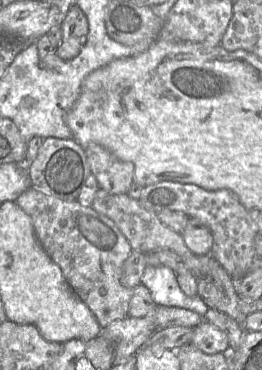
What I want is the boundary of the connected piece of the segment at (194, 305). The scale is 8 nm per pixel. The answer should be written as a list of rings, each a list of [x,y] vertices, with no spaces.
[[[147,265],[141,277],[157,306],[180,307],[196,312],[204,318],[208,306],[198,296],[189,297],[183,293],[177,282],[177,273],[160,265]]]

